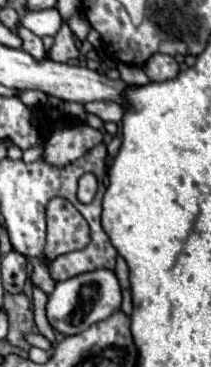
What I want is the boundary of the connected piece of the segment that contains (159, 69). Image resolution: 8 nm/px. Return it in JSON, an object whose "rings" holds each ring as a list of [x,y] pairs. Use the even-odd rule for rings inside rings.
{"rings":[[[153,55],[145,65],[143,65],[143,71],[147,73],[147,77],[151,81],[169,81],[169,79],[175,79],[179,75],[179,63],[171,57],[171,55]]]}

